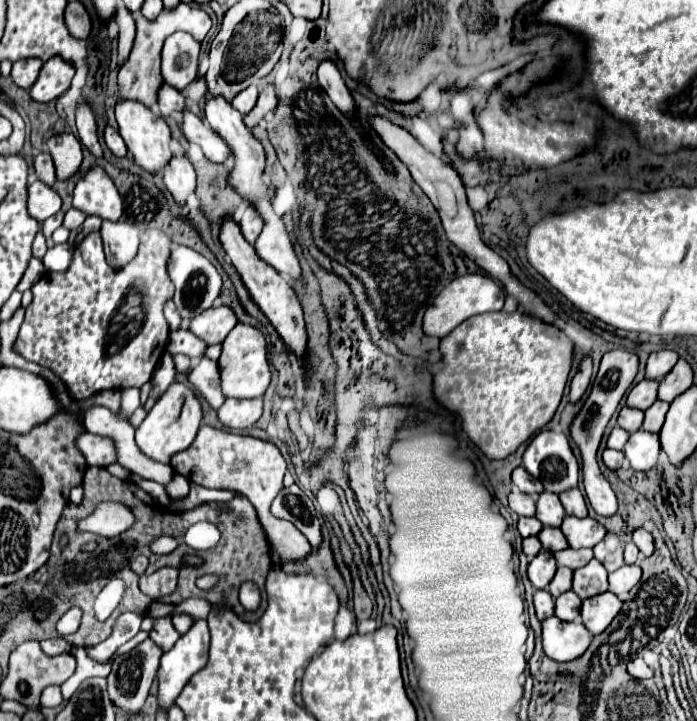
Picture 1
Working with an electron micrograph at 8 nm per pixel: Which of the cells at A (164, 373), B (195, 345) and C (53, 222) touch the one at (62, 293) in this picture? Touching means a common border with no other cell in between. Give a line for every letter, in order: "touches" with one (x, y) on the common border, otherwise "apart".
A: touches (156, 364)
B: touches (167, 339)
C: apart

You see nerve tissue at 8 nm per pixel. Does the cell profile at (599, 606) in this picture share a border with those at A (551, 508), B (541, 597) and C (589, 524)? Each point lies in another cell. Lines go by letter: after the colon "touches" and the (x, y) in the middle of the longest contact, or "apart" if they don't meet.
A: apart
B: apart
C: apart

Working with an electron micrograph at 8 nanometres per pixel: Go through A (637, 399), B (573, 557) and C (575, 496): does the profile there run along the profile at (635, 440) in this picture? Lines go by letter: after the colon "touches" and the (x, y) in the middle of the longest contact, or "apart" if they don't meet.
A: apart
B: apart
C: apart

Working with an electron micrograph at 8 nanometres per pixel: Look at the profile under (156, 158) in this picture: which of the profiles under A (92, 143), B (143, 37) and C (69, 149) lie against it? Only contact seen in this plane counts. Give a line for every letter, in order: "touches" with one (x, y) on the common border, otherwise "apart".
A: apart
B: touches (140, 102)
C: apart

